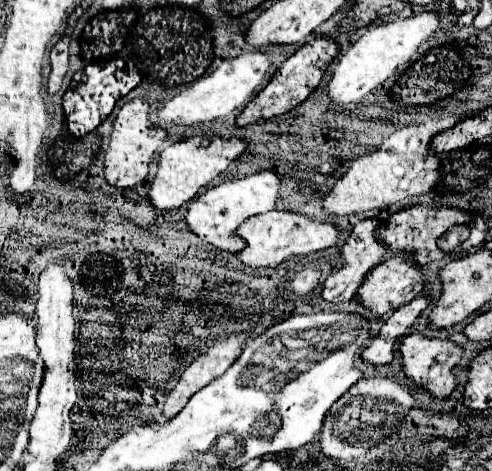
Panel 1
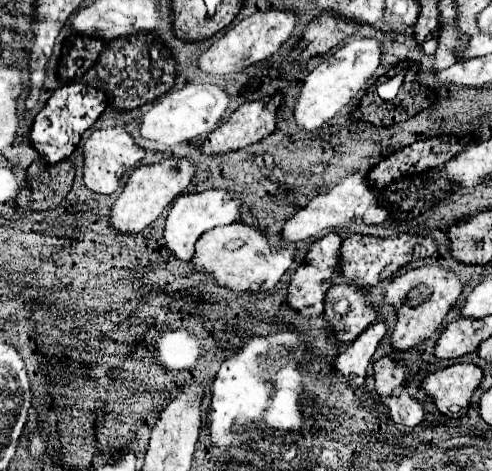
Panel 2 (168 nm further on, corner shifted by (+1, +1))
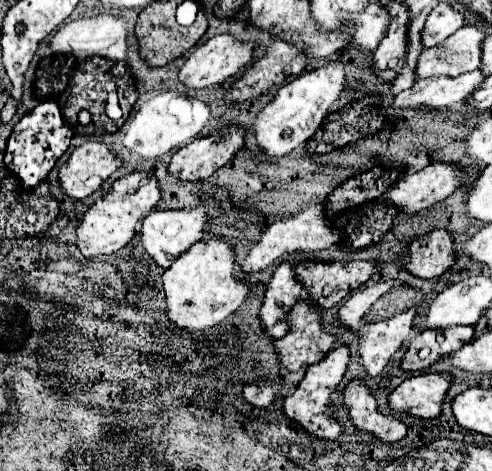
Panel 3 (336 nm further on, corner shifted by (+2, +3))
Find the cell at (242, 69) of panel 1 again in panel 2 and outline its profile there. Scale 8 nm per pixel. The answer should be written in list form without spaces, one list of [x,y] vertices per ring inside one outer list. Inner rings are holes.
[[[221,82],[187,84],[179,90],[171,90],[165,96],[161,96],[153,106],[149,106],[149,110],[143,114],[141,134],[163,146],[173,146],[185,140],[197,140],[201,136],[207,136],[219,126],[223,114],[227,112],[229,100],[231,96],[225,84]]]

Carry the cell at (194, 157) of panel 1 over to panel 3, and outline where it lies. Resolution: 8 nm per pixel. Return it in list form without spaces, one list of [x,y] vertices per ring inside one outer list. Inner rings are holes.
[[[132,172],[120,180],[116,180],[102,198],[98,198],[82,216],[80,226],[76,228],[76,246],[80,248],[82,256],[92,258],[100,254],[114,254],[120,248],[124,248],[132,238],[138,222],[148,216],[154,206],[160,200],[160,190],[154,178],[142,174],[142,172]]]

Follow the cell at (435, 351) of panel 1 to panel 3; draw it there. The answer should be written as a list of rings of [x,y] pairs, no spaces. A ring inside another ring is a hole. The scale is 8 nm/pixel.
[[[352,380],[342,390],[342,406],[358,430],[372,434],[382,444],[392,444],[406,436],[406,426],[394,414],[380,414],[372,390],[358,380]]]

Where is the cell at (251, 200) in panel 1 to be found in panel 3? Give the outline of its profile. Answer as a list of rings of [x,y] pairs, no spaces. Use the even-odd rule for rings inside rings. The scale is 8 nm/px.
[[[194,206],[188,210],[156,210],[148,214],[142,220],[142,246],[146,254],[160,266],[160,268],[170,268],[174,260],[178,260],[196,240],[202,238],[204,226],[206,226],[206,206]]]

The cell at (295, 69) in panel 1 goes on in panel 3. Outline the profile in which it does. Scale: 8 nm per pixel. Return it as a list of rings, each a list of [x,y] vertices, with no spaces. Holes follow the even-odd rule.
[[[236,126],[224,128],[216,136],[206,136],[180,148],[170,164],[168,172],[182,182],[198,182],[210,178],[222,164],[234,158],[244,144],[244,130]]]

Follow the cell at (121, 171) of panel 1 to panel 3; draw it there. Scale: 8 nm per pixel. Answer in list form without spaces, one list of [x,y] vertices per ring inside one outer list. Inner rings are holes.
[[[84,142],[58,168],[58,182],[66,196],[82,200],[100,190],[102,182],[116,172],[122,162],[110,152],[106,144]]]

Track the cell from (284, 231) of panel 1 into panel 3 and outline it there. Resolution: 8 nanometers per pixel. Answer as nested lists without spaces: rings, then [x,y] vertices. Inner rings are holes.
[[[206,236],[198,240],[162,274],[162,290],[166,302],[168,320],[186,332],[208,330],[220,324],[226,316],[236,312],[236,308],[246,300],[250,288],[244,280],[236,278],[238,268],[234,266],[234,250],[230,242],[216,236]]]

